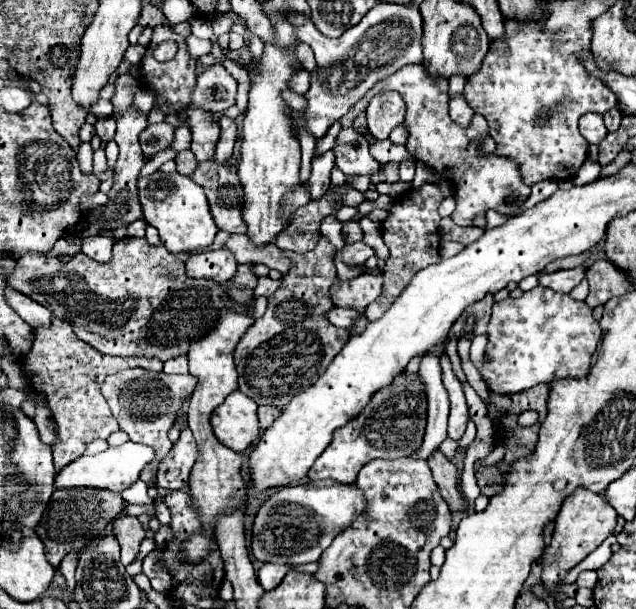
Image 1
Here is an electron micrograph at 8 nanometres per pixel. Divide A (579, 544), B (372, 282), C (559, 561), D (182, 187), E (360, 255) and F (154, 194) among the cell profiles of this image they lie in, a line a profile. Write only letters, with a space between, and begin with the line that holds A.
A C
B
D F
E

